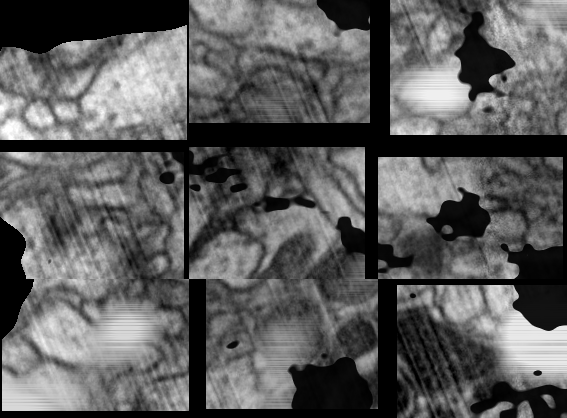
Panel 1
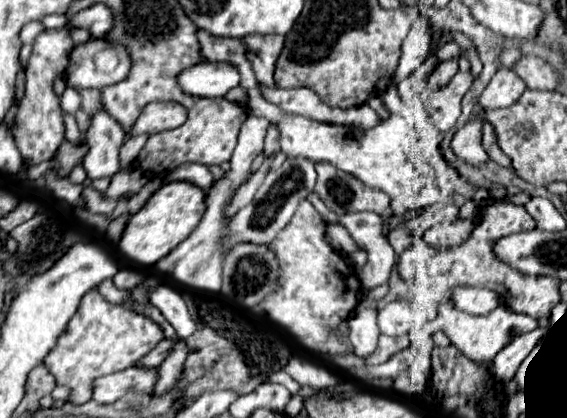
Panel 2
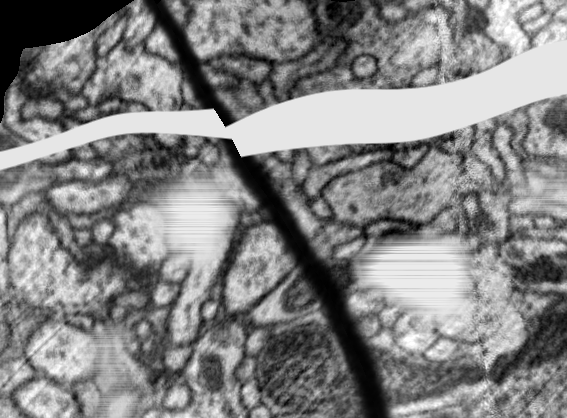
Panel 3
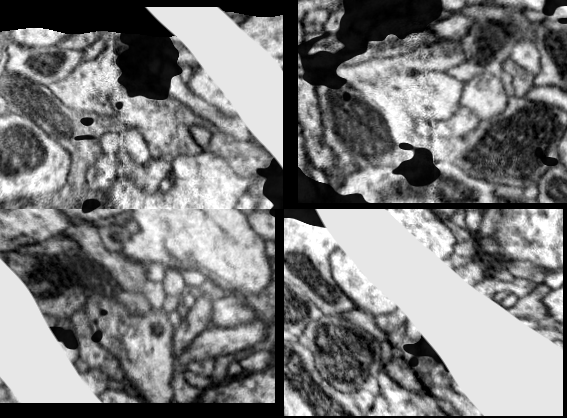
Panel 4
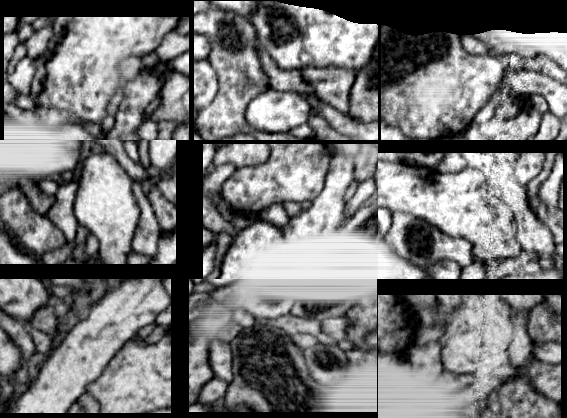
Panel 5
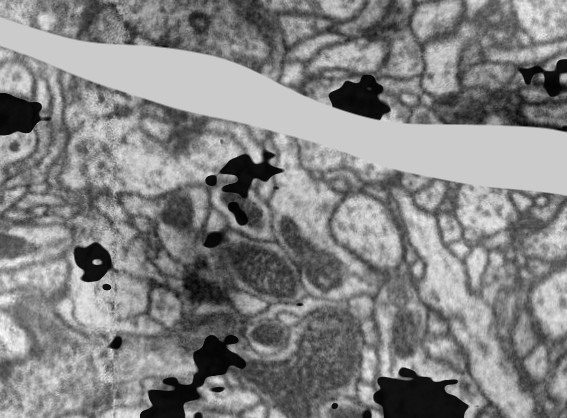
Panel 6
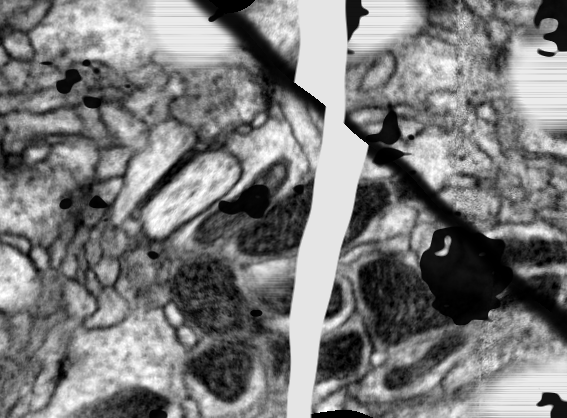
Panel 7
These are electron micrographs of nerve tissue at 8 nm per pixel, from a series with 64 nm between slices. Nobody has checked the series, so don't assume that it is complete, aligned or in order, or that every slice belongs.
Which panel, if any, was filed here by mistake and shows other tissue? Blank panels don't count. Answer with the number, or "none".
none

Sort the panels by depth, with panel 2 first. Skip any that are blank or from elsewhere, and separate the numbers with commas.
2, 5, 6, 3, 7, 1, 4

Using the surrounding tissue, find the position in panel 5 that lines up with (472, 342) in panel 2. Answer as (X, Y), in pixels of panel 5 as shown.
(542, 383)

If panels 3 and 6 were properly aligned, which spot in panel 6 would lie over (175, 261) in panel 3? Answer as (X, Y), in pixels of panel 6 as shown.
(453, 223)

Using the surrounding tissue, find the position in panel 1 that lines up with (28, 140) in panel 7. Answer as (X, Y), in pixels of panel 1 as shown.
(78, 215)

